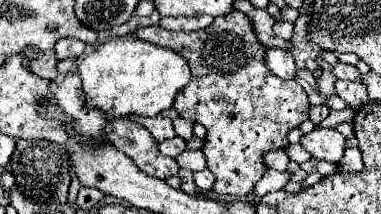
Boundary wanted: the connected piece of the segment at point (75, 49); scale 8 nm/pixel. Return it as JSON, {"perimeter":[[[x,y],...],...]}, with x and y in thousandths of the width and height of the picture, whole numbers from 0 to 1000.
{"perimeter":[[[160,182],[144,210],[144,248],[150,248],[155,285],[181,276],[181,266],[213,266],[218,229],[223,229],[223,210],[213,210],[213,192],[192,192],[192,182]]]}

